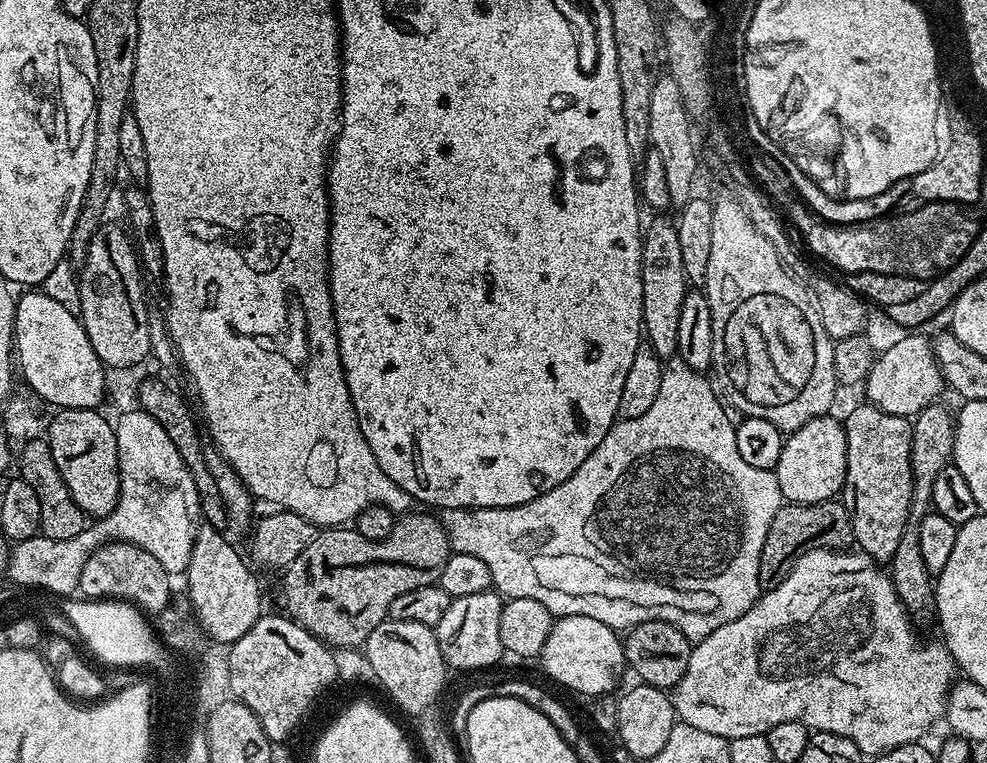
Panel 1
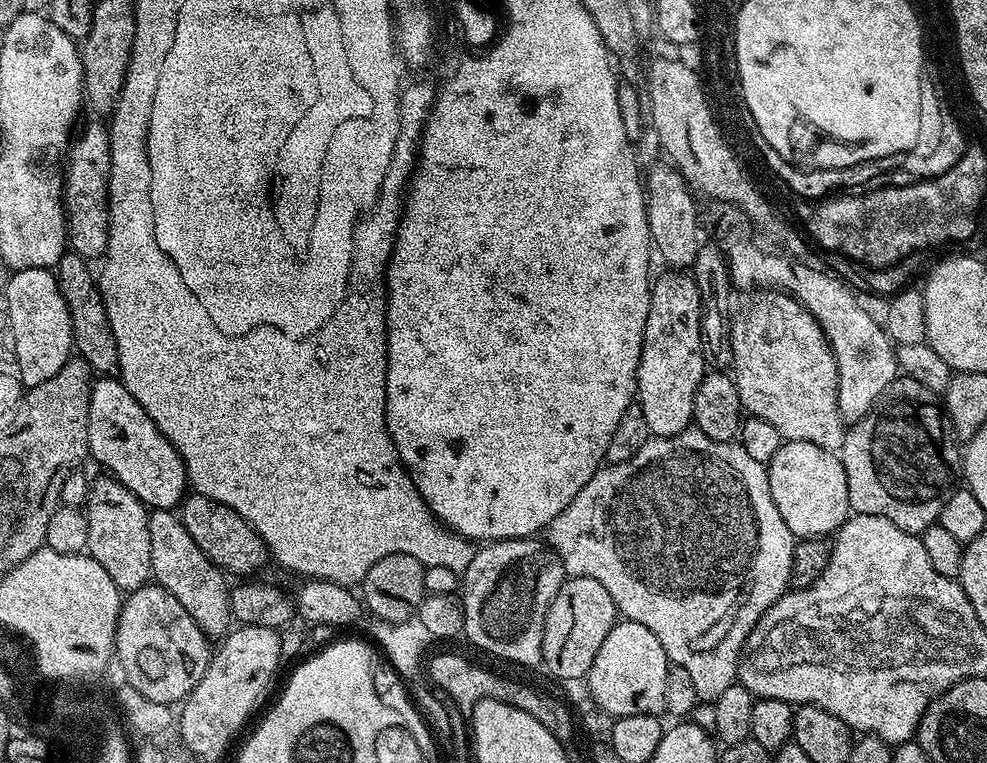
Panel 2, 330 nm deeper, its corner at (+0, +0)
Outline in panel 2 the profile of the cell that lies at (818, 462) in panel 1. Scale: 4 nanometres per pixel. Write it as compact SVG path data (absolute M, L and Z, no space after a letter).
M790 440L781 443L778 454L768 461L770 498L782 514L782 522L790 526L797 538L828 538L839 532L848 521L848 487L844 463L835 452L828 452L814 442Z

